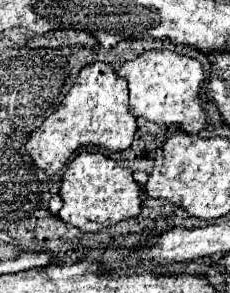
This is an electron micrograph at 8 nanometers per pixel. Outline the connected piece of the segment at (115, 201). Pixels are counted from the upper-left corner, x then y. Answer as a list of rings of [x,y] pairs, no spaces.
[[[81,150],[67,164],[67,170],[61,178],[59,196],[63,200],[63,208],[59,210],[59,218],[83,232],[99,232],[121,220],[137,216],[141,212],[139,192],[141,186],[133,180],[131,168],[119,166],[101,152]]]

